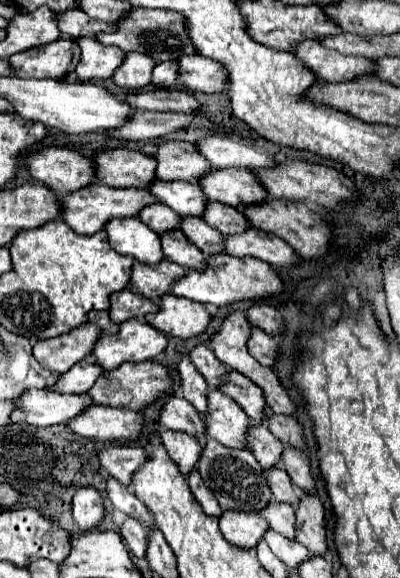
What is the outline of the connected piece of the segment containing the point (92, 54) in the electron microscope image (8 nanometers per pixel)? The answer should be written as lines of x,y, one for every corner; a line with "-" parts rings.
77,39
77,43
81,47
81,61
75,69
79,81
111,79
125,59
125,51
119,47
105,47
97,39

